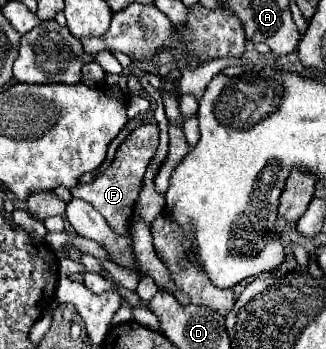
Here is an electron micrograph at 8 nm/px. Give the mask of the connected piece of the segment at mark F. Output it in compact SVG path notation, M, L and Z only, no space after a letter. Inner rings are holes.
M146 124L146 126L138 126L134 128L128 138L118 146L112 164L92 182L82 184L82 186L74 186L70 192L74 198L86 200L88 204L92 204L110 224L110 228L120 234L120 236L128 236L128 228L130 228L130 220L134 214L134 206L138 202L138 194L142 190L142 180L144 180L144 172L150 164L150 160L154 158L158 150L158 126L156 124Z

